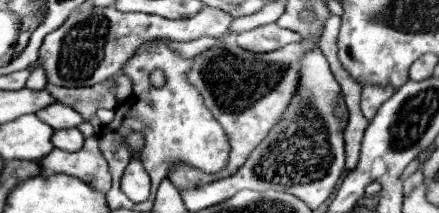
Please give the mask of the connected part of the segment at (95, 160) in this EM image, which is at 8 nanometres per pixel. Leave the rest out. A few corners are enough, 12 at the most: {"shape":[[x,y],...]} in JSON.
{"shape":[[94,136],[78,152],[50,152],[46,174],[76,176],[106,194],[112,184],[108,164]]}

